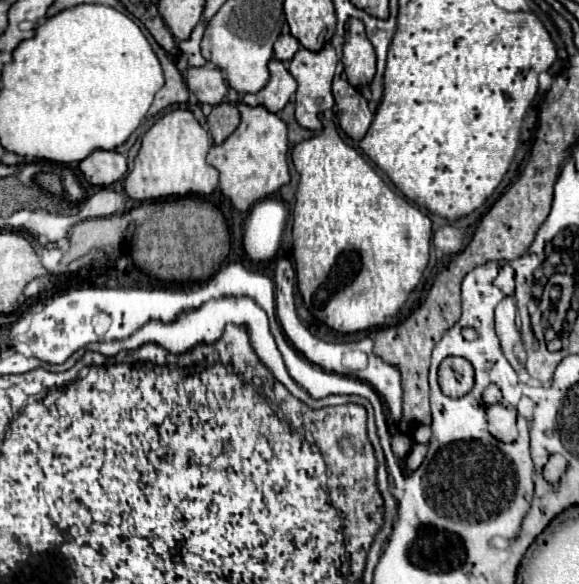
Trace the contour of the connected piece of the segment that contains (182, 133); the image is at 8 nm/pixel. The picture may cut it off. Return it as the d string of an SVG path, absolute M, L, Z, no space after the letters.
M172 110L158 118L150 130L142 138L142 148L134 160L132 172L124 180L124 190L130 198L134 200L158 200L158 198L168 198L168 196L186 196L190 192L194 194L212 194L214 188L218 186L218 170L212 168L206 162L206 154L212 146L212 140L208 138L206 130L200 126L200 122L194 118L190 110Z

